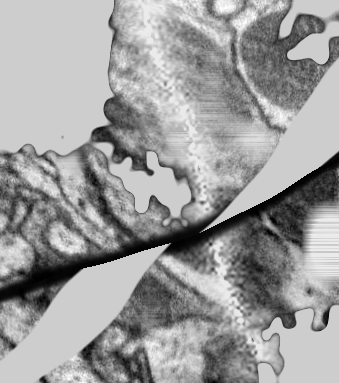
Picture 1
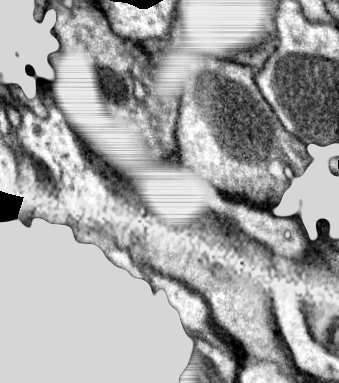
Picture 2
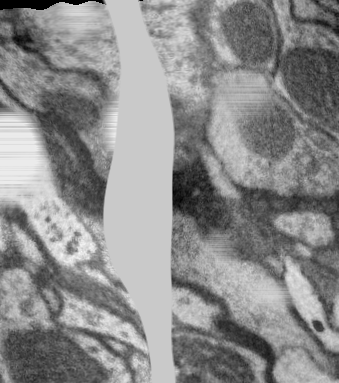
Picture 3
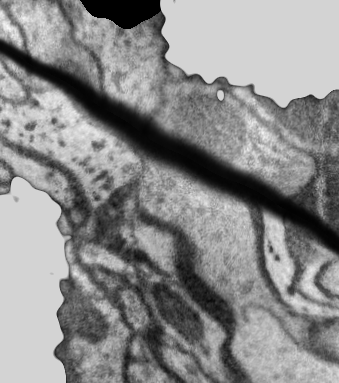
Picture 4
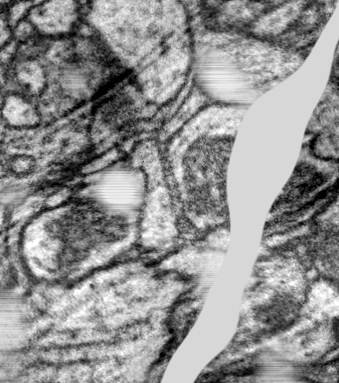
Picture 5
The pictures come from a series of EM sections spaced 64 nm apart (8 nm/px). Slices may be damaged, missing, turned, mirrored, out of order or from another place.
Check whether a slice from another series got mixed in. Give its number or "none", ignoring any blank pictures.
5

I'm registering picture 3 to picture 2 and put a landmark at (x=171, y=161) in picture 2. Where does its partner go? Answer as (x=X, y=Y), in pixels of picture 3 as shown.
(x=204, y=169)

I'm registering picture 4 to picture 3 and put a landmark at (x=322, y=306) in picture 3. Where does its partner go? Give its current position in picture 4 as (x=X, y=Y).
(x=296, y=271)

